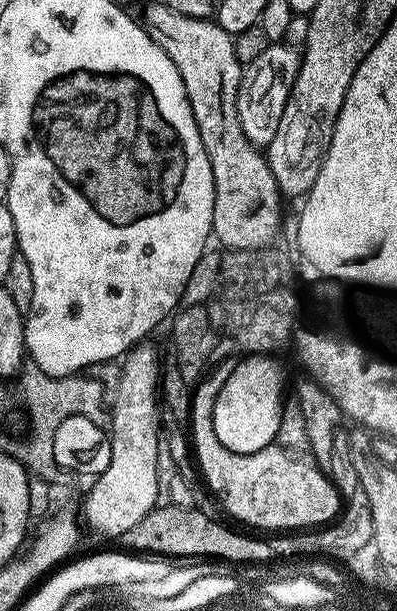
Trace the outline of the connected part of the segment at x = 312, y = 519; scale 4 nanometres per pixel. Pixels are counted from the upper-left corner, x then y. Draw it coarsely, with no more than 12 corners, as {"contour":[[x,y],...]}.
{"contour":[[194,417],[200,477],[233,518],[271,532],[342,513],[328,473],[274,444],[223,452]]}

